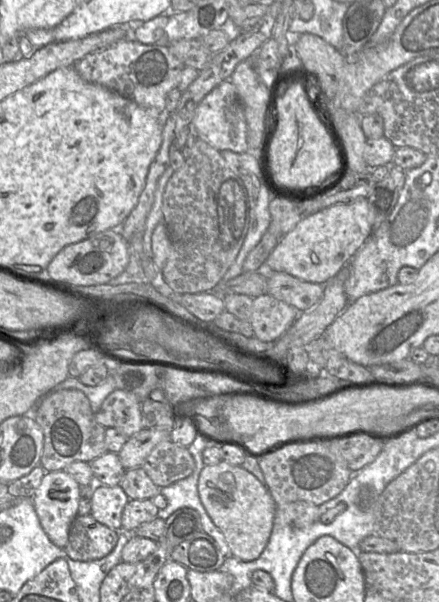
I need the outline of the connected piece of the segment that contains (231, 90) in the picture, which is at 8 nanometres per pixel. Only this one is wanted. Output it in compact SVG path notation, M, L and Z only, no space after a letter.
M226 80L209 92L199 103L191 127L197 137L202 138L218 151L235 153L249 151L247 143L247 123L237 90L230 80Z

